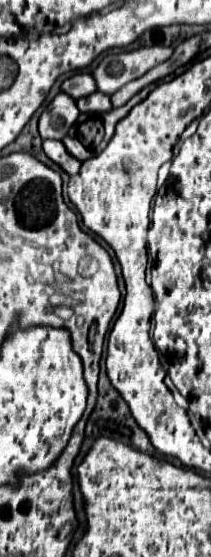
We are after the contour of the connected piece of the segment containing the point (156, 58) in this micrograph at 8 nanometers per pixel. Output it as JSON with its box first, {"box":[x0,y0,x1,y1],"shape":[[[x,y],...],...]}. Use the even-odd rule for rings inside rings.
{"box":[91,47,173,95],"shape":[[[141,47],[123,53],[107,53],[99,65],[91,71],[97,91],[105,95],[113,95],[113,91],[121,89],[125,83],[141,77],[145,71],[163,63],[171,57],[173,47]]]}

